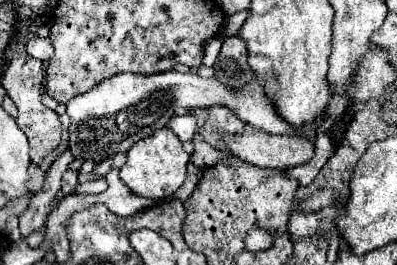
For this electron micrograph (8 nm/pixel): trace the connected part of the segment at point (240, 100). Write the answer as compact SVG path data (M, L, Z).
M123 72L117 76L111 76L97 84L93 90L85 94L77 94L67 102L67 114L71 118L69 124L69 150L73 156L83 160L101 162L107 160L119 152L127 152L135 142L141 138L151 136L155 130L163 128L167 120L175 112L191 110L197 106L213 108L213 106L227 106L231 108L243 122L265 130L269 134L299 134L299 136L315 136L315 130L321 126L323 118L319 118L313 124L307 124L305 128L295 130L289 126L267 102L269 98L263 92L263 80L255 76L255 80L239 92L227 90L219 80L213 78L201 78L197 72L159 72L159 74L131 74Z

